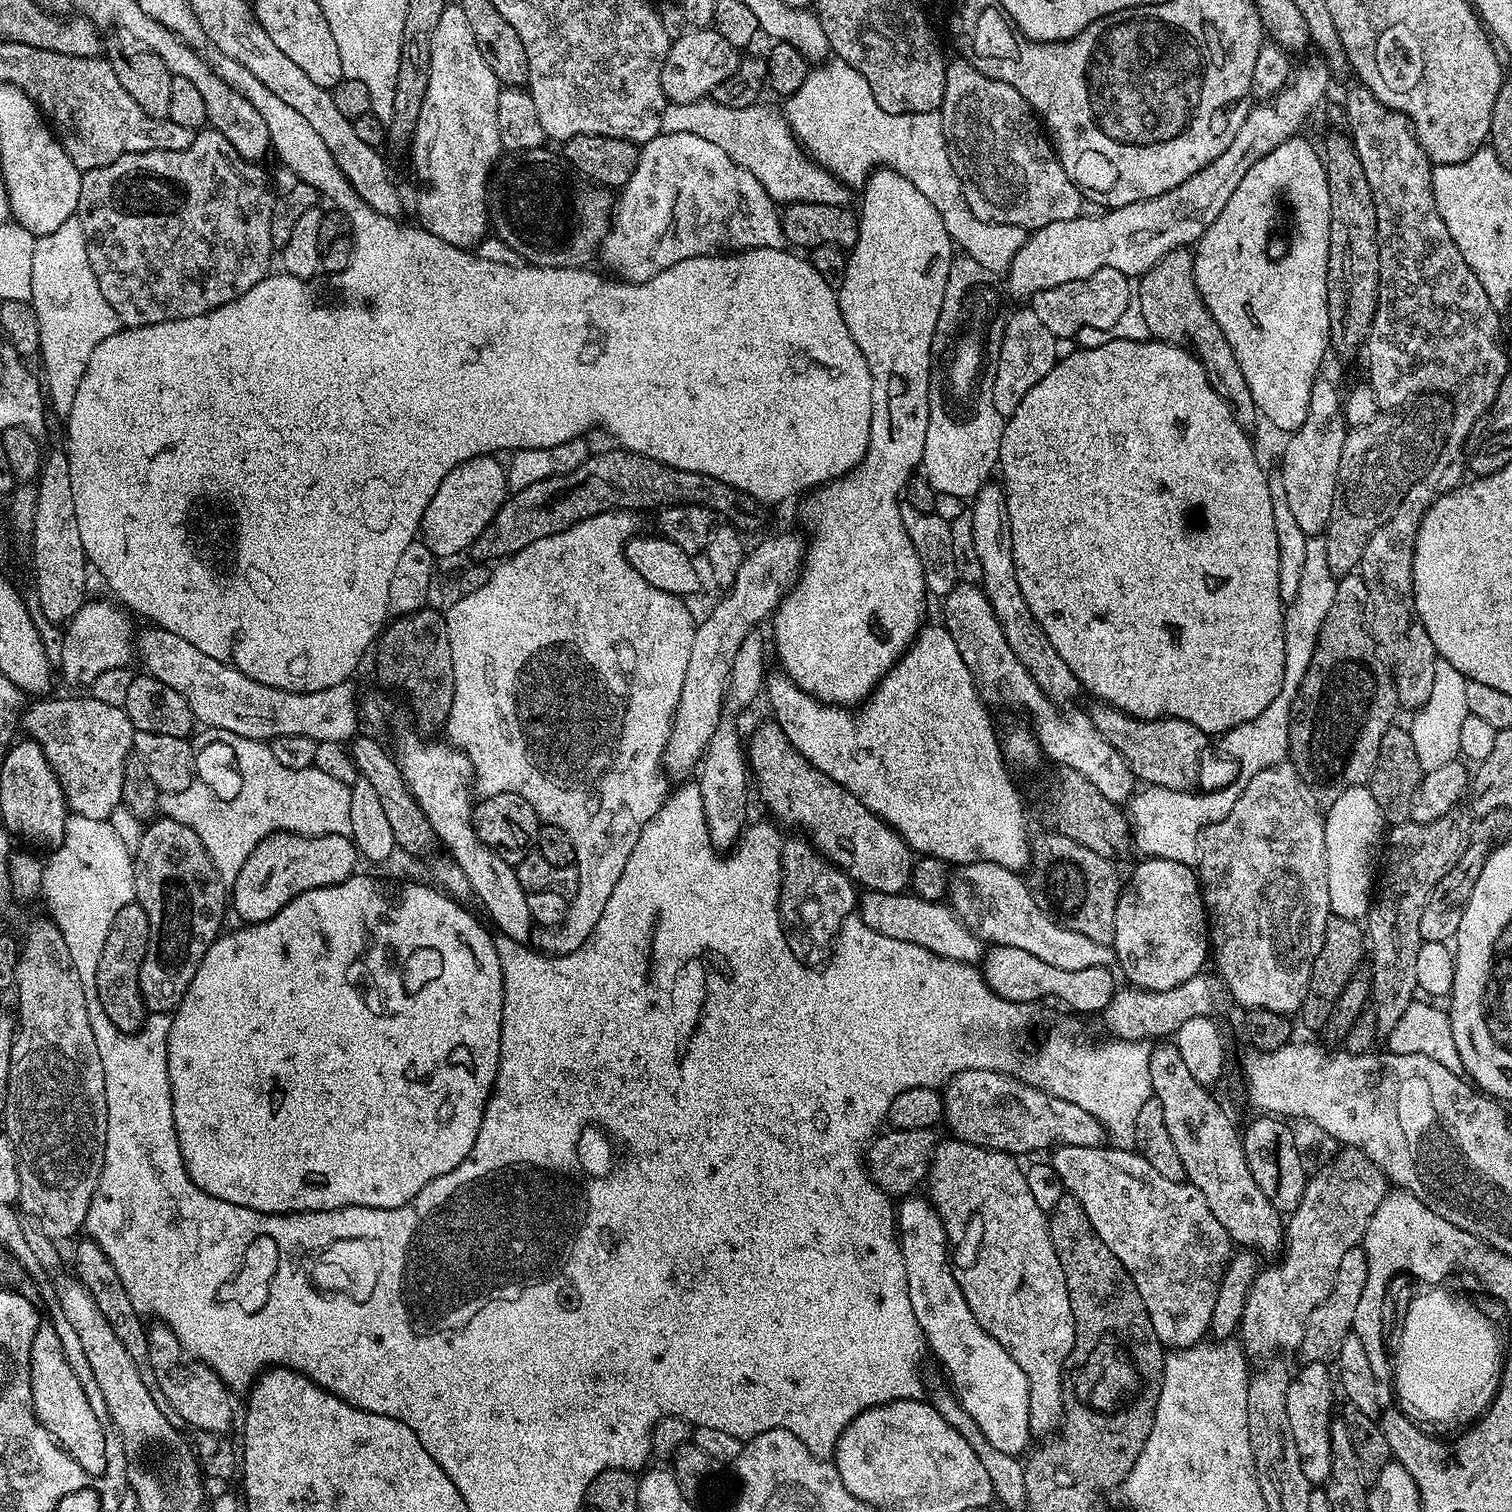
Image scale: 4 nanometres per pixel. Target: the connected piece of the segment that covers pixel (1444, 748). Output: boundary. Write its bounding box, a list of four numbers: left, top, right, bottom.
[1410,659,1469,770]

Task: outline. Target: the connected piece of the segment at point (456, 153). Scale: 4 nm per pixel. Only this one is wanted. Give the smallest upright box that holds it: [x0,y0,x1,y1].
[410,3,502,249]

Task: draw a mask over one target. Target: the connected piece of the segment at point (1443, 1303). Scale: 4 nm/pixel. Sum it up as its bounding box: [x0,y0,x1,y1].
[1394,1286,1502,1424]

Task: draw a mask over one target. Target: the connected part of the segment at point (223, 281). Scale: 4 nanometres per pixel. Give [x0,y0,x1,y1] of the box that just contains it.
[75,130,274,328]

